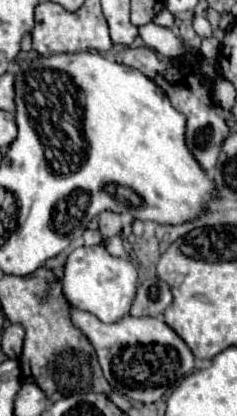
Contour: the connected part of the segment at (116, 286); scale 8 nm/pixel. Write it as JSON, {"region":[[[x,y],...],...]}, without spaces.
{"region":[[[102,244],[98,246],[78,246],[66,256],[64,276],[62,276],[62,292],[70,306],[78,310],[86,310],[98,316],[102,322],[116,322],[124,318],[132,306],[136,296],[136,266],[126,260],[112,256]]]}

